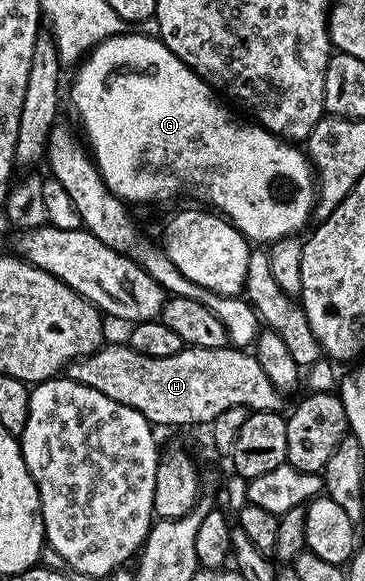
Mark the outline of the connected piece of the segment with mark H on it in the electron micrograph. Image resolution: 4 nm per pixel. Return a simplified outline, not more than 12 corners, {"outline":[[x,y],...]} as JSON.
{"outline":[[122,342],[66,368],[156,428],[279,411],[250,350]]}

